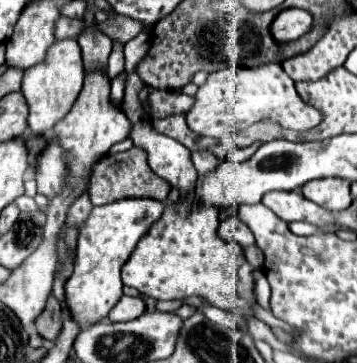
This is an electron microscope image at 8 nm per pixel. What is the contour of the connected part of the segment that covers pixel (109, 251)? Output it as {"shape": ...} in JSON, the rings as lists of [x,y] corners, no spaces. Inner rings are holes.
{"shape":[[[127,198],[91,210],[85,226],[79,230],[73,274],[65,282],[65,306],[81,328],[103,320],[115,302],[119,302],[123,296],[121,266],[127,262],[141,236],[151,228],[153,222],[159,220],[163,208],[163,202],[149,198]]]}

